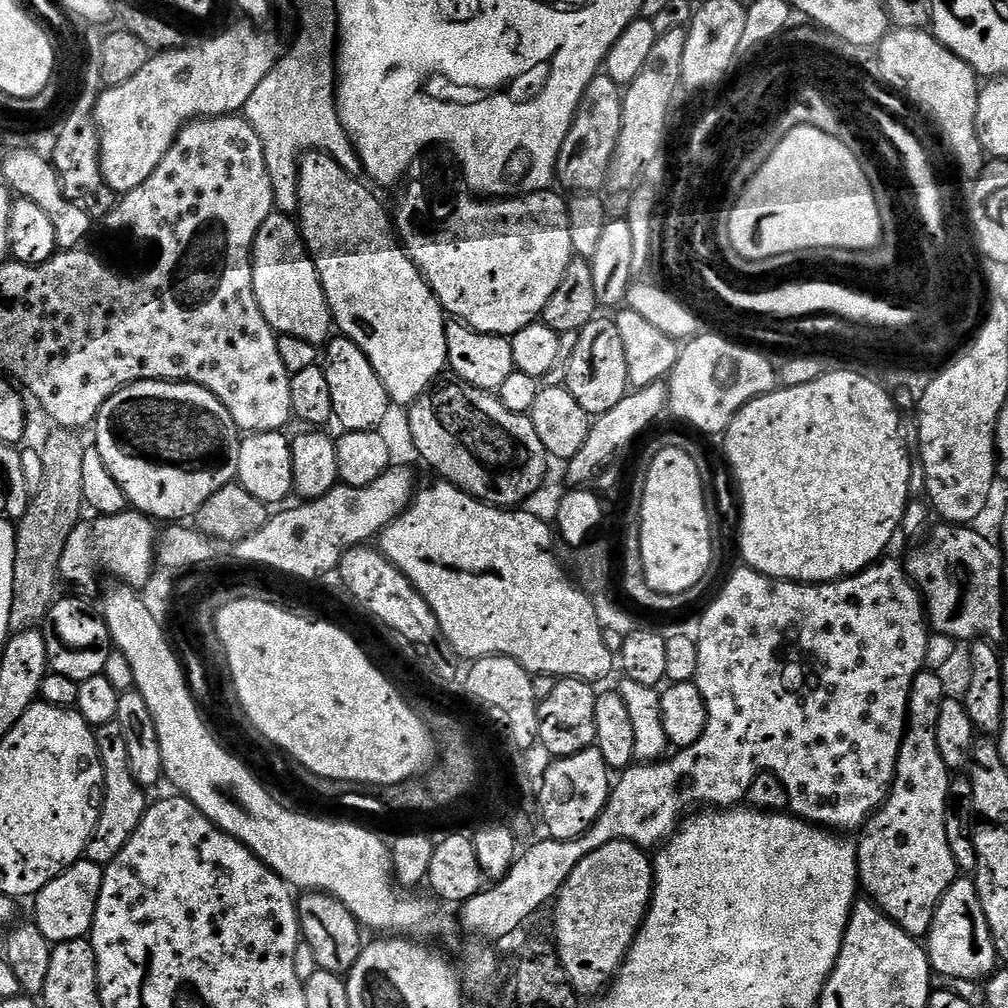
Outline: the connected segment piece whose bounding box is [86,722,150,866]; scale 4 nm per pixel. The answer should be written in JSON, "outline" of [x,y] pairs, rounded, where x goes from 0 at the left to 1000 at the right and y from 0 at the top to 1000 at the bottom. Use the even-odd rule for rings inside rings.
{"outline":[[[112,716],[94,723],[94,728],[97,752],[103,765],[103,795],[99,797],[99,811],[91,833],[87,836],[85,851],[94,857],[106,859],[113,855],[113,851],[117,851],[117,847],[121,847],[125,835],[133,831],[133,823],[137,823],[143,807],[147,805],[149,794],[148,791],[143,791],[146,790],[144,783],[140,782],[129,764],[129,747],[125,741],[125,732],[121,728],[121,720]]]}

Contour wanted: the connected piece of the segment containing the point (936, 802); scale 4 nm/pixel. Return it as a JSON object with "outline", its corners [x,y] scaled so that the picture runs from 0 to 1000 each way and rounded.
{"outline":[[[912,667],[905,678],[901,722],[897,726],[897,735],[891,748],[885,784],[857,818],[849,838],[849,858],[853,864],[851,877],[856,888],[870,897],[891,920],[899,923],[899,927],[910,931],[920,930],[931,895],[935,895],[938,883],[942,883],[942,879],[950,872],[946,847],[942,847],[942,831],[938,831],[942,763],[938,756],[935,756],[935,748],[931,748],[931,708],[935,705],[937,694],[931,667]]]}

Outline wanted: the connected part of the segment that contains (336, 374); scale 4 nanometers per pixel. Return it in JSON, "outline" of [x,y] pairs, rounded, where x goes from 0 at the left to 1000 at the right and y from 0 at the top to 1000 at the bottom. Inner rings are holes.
{"outline":[[[337,331],[326,336],[320,346],[319,364],[331,399],[329,411],[332,420],[337,420],[341,429],[374,428],[378,424],[377,420],[384,415],[385,408],[390,408],[391,402],[383,383],[379,383],[379,375],[375,375],[371,363],[367,363],[367,355],[359,351],[353,340]]]}

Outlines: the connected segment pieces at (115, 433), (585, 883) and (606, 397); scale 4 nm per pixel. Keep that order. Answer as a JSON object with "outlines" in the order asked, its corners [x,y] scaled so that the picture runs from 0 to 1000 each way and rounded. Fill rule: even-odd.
{"outlines":[[[[142,377],[141,379],[133,379],[129,383],[122,385],[117,391],[110,393],[101,403],[101,407],[95,413],[93,422],[93,430],[94,429],[95,437],[93,437],[93,443],[97,446],[97,450],[101,450],[101,458],[105,458],[105,466],[109,466],[109,470],[113,470],[113,474],[121,482],[121,486],[125,490],[128,501],[130,501],[134,507],[141,508],[144,512],[151,513],[152,517],[186,517],[186,512],[187,515],[193,513],[200,501],[206,497],[212,489],[216,486],[220,486],[226,480],[234,476],[240,430],[238,426],[234,424],[232,415],[228,415],[228,407],[224,407],[224,403],[220,403],[218,396],[212,391],[208,391],[208,387],[204,387],[195,381],[176,379],[173,377]]],[[[610,833],[601,835],[589,847],[581,847],[556,880],[550,894],[547,928],[558,962],[573,989],[594,989],[610,972],[639,917],[648,872],[649,857],[644,846],[632,837]]],[[[592,315],[584,319],[570,334],[571,342],[567,350],[563,350],[563,370],[561,371],[559,380],[563,390],[581,407],[585,415],[601,411],[601,407],[609,407],[613,399],[623,392],[623,368],[621,367],[621,347],[617,343],[617,334],[613,332],[613,323],[610,316]]]]}

